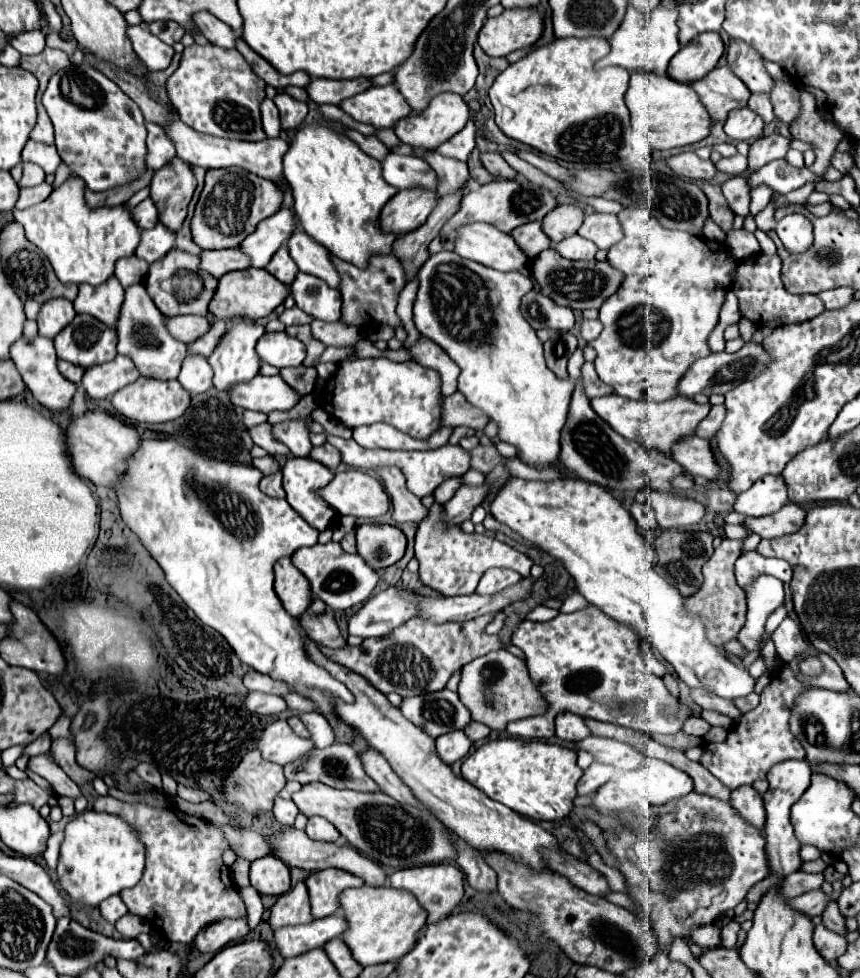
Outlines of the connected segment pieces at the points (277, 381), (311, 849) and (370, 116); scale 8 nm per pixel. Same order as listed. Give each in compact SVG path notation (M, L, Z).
M257 374L249 382L237 384L229 394L235 406L259 410L265 414L273 410L291 410L301 400L301 396L281 376L261 374Z
M285 830L275 834L271 840L271 846L275 850L275 856L281 858L289 866L297 866L303 870L323 870L323 868L341 868L349 874L355 874L363 878L365 884L369 886L385 886L387 884L387 874L379 864L369 860L367 856L361 856L355 848L351 846L337 846L335 842L323 842L323 840L311 840L303 830Z
M373 86L351 100L343 100L341 108L357 122L375 128L393 128L397 120L407 118L413 110L403 94L393 86Z

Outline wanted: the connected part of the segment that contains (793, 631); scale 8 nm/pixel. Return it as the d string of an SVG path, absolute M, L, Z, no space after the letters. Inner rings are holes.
M785 618L785 620L777 626L777 630L773 632L771 640L773 640L773 644L775 644L777 654L779 654L785 662L789 662L789 660L805 654L805 650L807 650L807 642L805 642L805 638L803 638L803 632L801 632L799 624L797 624L795 620L791 620L791 618Z

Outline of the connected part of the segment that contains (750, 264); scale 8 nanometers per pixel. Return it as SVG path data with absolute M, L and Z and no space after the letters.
M759 252L759 254L747 256L739 262L731 290L735 292L735 296L739 300L739 312L743 318L751 320L757 326L777 328L783 324L811 320L825 310L821 298L815 294L789 294L783 288L779 274L781 274L781 258L777 254L761 254Z

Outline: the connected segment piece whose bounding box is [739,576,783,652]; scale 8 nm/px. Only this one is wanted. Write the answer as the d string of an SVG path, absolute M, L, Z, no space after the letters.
M759 576L749 588L743 588L747 596L747 624L739 634L739 640L749 652L757 650L757 642L765 632L767 616L783 604L783 582L773 576Z

